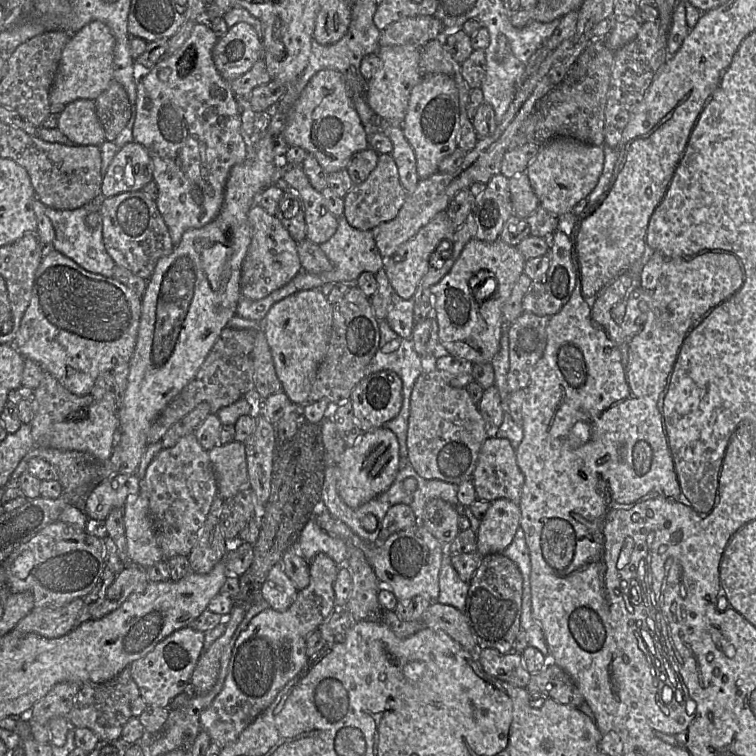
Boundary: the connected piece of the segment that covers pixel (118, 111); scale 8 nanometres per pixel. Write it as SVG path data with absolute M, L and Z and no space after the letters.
M116 80L95 100L96 111L108 141L115 141L131 118L131 104L127 92Z

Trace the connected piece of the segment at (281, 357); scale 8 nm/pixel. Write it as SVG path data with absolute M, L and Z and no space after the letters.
M320 289L300 291L274 304L260 322L282 391L297 406L308 403L318 367L326 355L332 328L332 307Z

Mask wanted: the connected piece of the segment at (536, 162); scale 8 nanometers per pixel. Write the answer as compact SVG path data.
M555 137L540 146L538 154L530 161L525 173L540 206L553 214L563 215L569 213L580 200L593 191L602 174L603 165L603 146Z

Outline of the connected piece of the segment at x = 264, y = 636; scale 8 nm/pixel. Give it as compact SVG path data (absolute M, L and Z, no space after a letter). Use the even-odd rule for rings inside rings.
M318 553L309 562L310 582L307 587L297 591L294 602L285 611L276 611L271 607L258 613L249 622L247 628L239 635L232 649L231 660L224 685L210 706L200 715L201 731L205 731L211 742L221 748L237 741L241 733L255 721L276 699L284 686L292 680L306 665L306 638L334 612L335 594L333 584L339 566L325 553Z

